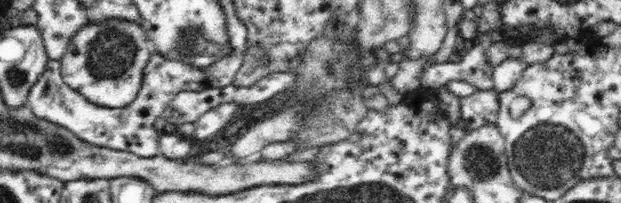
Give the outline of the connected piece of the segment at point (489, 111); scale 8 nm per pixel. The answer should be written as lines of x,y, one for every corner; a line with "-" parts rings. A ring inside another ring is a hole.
496,89
475,90
472,95
460,99
462,125
465,130
475,130
486,124
496,124
499,116
499,92

